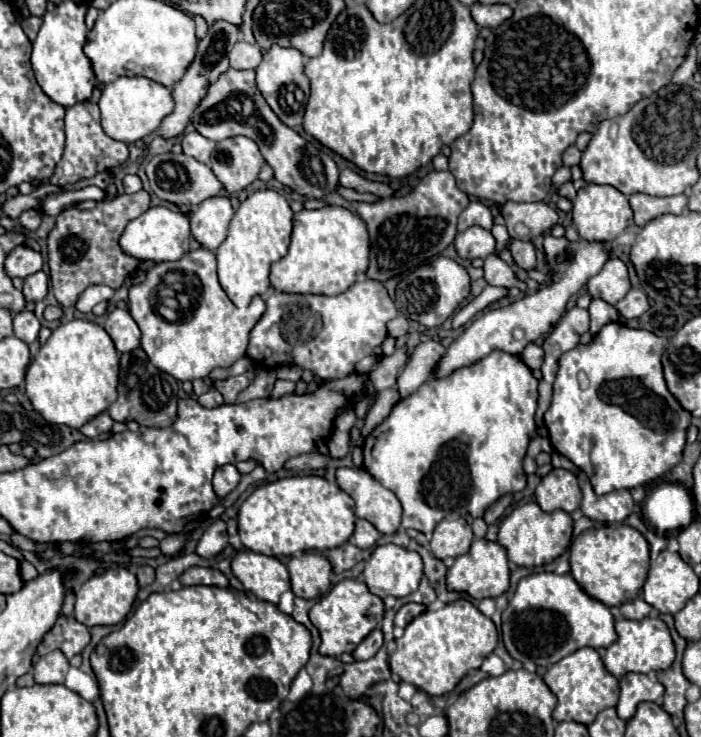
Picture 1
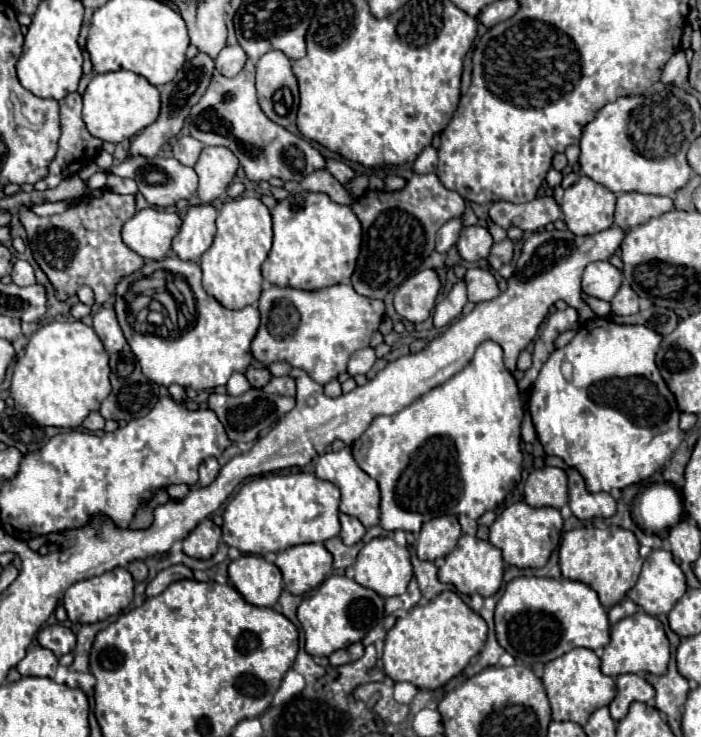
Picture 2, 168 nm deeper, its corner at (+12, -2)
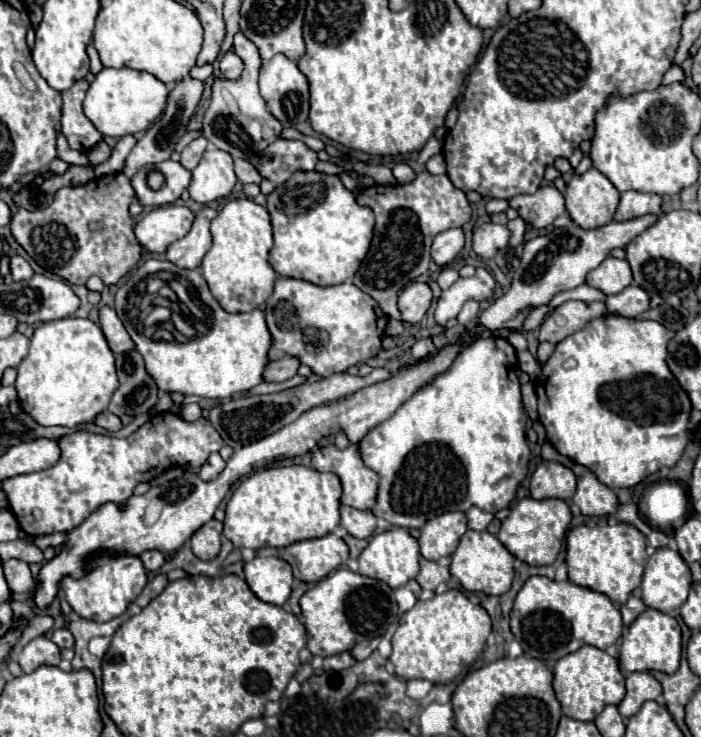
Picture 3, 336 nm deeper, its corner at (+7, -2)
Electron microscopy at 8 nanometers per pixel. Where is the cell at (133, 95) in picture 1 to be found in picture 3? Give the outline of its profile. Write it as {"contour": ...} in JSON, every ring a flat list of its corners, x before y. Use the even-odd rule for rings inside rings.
{"contour":[[103,68,87,90,83,112,103,136,123,138,147,130,147,126,165,110,165,104,167,88,149,72,139,72,133,68]]}

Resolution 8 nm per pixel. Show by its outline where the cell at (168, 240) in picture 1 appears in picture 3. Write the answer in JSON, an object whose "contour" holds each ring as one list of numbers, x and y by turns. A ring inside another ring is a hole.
{"contour":[[171,204,171,206,159,206,159,208,155,208,155,210,147,212,147,214,143,214,143,216,137,220,137,224,135,224,135,238,139,240,139,244,141,244,145,250,149,250,149,252,153,252,153,254,165,254,167,248,169,248,175,240,181,240,181,238,189,232,191,224,193,224,193,212,191,212,189,208,185,208,185,206,175,206,175,204]]}

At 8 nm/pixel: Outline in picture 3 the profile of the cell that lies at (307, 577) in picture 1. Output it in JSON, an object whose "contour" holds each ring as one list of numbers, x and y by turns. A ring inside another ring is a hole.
{"contour":[[335,534,295,542,285,548,265,548,259,554,279,556,281,560,291,564,297,580,309,584,323,580,325,576,329,576,333,570,337,570,349,560,347,544]]}

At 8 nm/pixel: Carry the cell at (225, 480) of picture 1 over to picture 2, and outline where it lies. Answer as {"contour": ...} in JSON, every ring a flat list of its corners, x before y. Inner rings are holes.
{"contour":[[208,458,200,464,200,480,198,480,198,486,208,486,220,472,220,464,216,458]]}

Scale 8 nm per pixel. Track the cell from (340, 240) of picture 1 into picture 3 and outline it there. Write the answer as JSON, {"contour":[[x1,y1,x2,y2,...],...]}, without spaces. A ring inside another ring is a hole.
{"contour":[[295,172,285,184,267,196,275,246,269,264,279,276,307,280,317,286,333,286,355,276,373,238,373,212,359,206,337,176,319,172]]}

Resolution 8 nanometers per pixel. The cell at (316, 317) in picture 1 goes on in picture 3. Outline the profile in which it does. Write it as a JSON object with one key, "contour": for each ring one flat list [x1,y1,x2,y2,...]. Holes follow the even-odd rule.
{"contour":[[295,278,275,280,275,294,267,300,265,318,273,336,269,360,295,356,321,378,345,372,349,366,373,358,381,348,383,330,387,326,387,316,379,310,377,302,371,296,365,296,353,282,315,286]]}

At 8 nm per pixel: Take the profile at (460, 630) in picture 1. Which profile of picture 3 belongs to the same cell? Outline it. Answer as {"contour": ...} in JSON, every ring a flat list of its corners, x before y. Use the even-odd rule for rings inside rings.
{"contour":[[447,590,443,594,435,594,431,600,419,600,401,616,391,640,393,652,389,660,395,666,395,674,403,680,423,678,433,684,445,684,475,662,483,652,489,634,491,618,485,608,473,604,459,590]]}

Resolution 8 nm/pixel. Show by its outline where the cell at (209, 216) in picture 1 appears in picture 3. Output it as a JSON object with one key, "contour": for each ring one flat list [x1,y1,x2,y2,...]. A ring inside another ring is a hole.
{"contour":[[203,206,193,220,193,226,189,230,189,234,177,242,173,242,165,256,169,262,177,264,179,268,197,268,203,262,203,256,207,254,207,250,211,248,211,232,209,232,209,224,211,220,217,216,217,210,211,206]]}

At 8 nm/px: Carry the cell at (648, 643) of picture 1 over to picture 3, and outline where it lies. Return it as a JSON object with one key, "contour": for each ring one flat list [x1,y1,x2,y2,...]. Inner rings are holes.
{"contour":[[647,608,645,612,641,612,641,616,637,616,637,620,621,636,619,670,625,674,649,670,673,674,679,668,679,658,681,658,681,628,673,616,663,614,659,610]]}

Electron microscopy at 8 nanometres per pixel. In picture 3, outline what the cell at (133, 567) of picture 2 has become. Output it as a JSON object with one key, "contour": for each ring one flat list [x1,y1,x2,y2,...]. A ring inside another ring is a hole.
{"contour":[[143,552,139,558,141,558,141,562,143,562,147,572,157,572,163,566,163,562,165,562,161,552]]}

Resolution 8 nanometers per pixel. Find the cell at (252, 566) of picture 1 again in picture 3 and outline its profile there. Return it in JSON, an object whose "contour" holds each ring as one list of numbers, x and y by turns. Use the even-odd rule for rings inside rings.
{"contour":[[255,556,253,560,245,562,243,572,245,572,245,582,259,600,281,606,289,598,293,574,287,562,275,556,269,558]]}

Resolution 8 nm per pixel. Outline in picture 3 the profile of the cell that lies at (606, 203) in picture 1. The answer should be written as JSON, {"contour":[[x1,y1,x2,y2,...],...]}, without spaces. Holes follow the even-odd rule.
{"contour":[[589,168,581,176,575,174,567,184,565,202,571,220,585,230,593,230,613,222,619,190,599,170]]}

